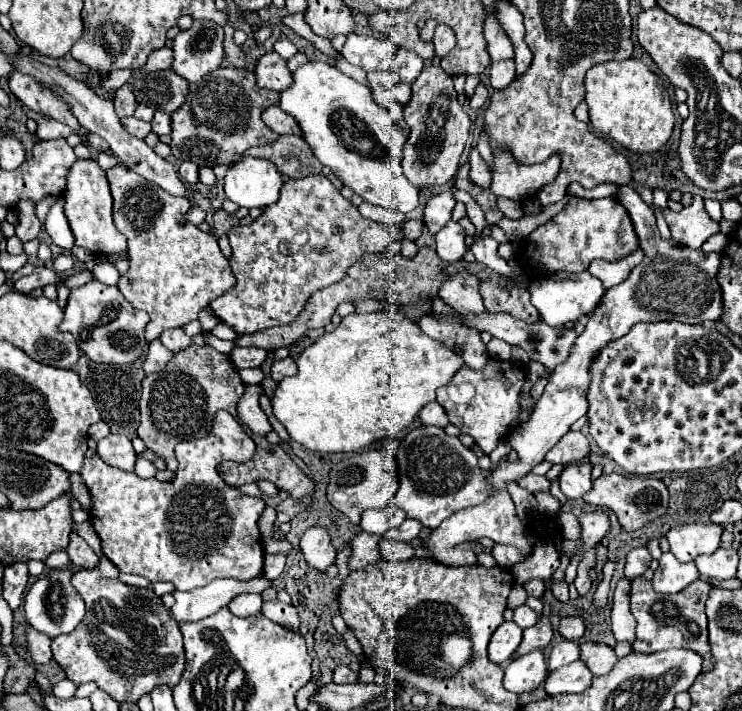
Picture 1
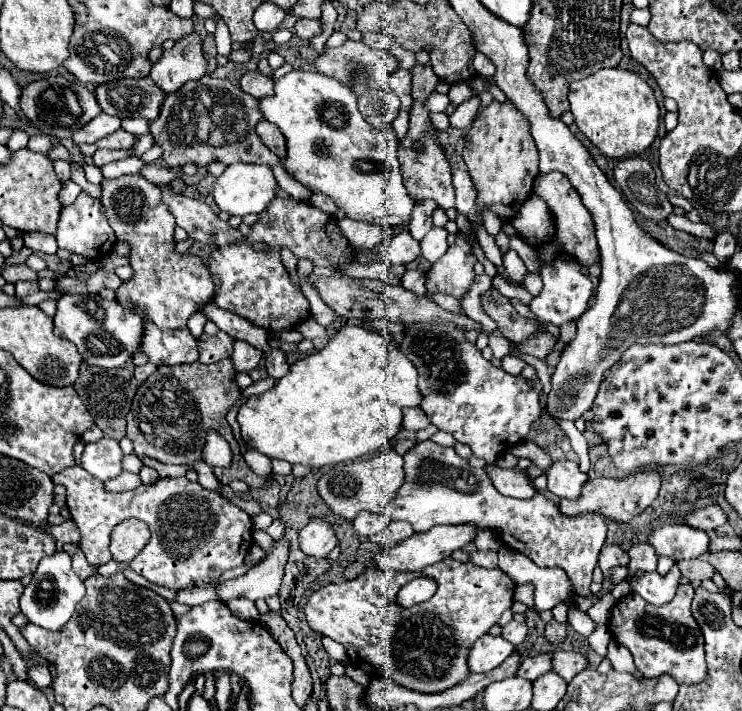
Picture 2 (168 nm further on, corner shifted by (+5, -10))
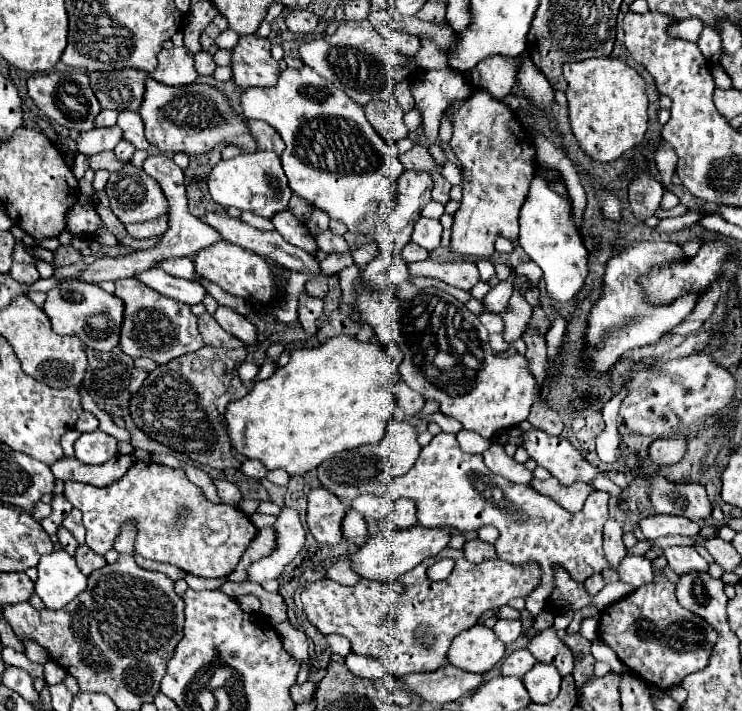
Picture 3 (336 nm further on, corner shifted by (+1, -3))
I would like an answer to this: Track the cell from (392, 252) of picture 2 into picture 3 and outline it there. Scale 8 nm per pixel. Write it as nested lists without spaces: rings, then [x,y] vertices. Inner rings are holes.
[[[407,243],[407,245],[405,245],[403,255],[405,255],[405,261],[407,261],[407,263],[415,263],[415,261],[425,261],[425,259],[429,259],[429,251],[427,251],[427,249],[421,249],[419,245],[413,245],[413,243]]]

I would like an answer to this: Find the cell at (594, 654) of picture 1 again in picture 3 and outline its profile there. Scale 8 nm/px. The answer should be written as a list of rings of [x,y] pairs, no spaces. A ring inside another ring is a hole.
[[[553,627],[537,633],[529,645],[527,651],[533,653],[533,657],[541,663],[551,663],[557,667],[561,675],[569,675],[573,671],[573,653],[569,647],[559,639]]]

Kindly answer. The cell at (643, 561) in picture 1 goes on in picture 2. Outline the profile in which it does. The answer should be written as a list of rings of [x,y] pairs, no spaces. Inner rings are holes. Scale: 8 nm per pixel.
[[[605,544],[605,548],[603,548],[601,554],[599,554],[599,566],[601,566],[603,574],[609,576],[609,570],[611,570],[613,566],[629,566],[629,556],[627,556],[627,552],[621,550],[619,546],[615,546],[615,544],[609,546],[609,544]]]

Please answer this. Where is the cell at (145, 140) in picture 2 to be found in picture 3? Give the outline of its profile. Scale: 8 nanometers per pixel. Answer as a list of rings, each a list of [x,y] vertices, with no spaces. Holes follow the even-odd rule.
[[[121,141],[121,143],[113,149],[113,153],[115,153],[115,157],[117,157],[119,161],[127,161],[127,159],[135,153],[135,147],[133,147],[131,143],[127,143],[127,141]]]

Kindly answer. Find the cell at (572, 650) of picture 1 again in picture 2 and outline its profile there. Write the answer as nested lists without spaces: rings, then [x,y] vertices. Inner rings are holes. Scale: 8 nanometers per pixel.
[[[537,654],[537,656],[527,656],[517,670],[517,676],[523,676],[527,680],[537,680],[539,676],[547,674],[553,670],[553,660],[551,654]]]

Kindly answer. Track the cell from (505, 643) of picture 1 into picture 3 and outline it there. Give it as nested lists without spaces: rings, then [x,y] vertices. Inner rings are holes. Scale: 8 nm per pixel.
[[[473,625],[461,631],[447,651],[447,661],[467,673],[485,673],[505,655],[505,645],[485,625]]]

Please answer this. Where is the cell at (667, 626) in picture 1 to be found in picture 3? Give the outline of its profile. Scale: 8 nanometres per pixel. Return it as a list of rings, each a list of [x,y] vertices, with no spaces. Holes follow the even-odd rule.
[[[657,571],[651,583],[641,585],[623,601],[609,605],[599,617],[597,635],[617,653],[621,663],[635,677],[661,691],[667,691],[679,685],[687,675],[705,669],[713,645],[717,643],[715,627],[677,603],[675,585],[663,571]]]

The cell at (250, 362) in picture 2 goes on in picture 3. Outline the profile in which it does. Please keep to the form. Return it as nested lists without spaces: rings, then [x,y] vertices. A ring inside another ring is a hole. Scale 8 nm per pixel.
[[[219,305],[213,317],[217,319],[219,325],[223,325],[231,335],[239,337],[245,345],[251,345],[251,343],[257,341],[255,327],[253,327],[241,313],[237,313],[235,309],[225,307],[225,305]]]

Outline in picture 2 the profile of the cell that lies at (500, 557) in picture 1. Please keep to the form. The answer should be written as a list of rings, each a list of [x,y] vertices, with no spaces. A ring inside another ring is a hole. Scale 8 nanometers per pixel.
[[[473,552],[471,562],[481,568],[497,568],[497,552]]]

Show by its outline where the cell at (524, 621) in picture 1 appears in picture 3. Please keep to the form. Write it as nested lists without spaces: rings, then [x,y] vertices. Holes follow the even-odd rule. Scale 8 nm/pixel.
[[[499,619],[497,625],[493,627],[493,633],[495,633],[503,643],[513,643],[513,641],[521,635],[521,621]]]

